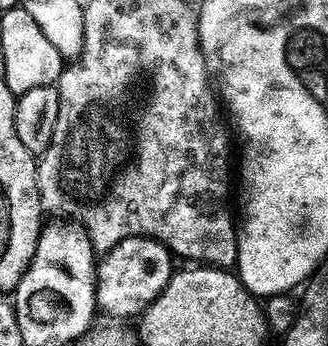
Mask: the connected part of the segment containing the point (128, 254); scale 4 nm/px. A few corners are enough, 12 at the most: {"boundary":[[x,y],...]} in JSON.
{"boundary":[[123,236],[97,261],[96,304],[137,317],[166,289],[172,253]]}

